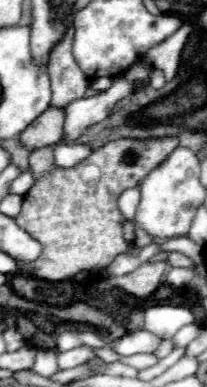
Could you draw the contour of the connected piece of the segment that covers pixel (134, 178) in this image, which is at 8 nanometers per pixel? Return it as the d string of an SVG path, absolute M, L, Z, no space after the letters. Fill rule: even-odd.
M164 136L162 140L160 138L148 138L146 142L144 140L132 140L132 138L120 138L120 140L112 140L112 142L106 142L104 146L96 148L86 160L82 160L80 164L76 164L72 168L55 168L50 147L34 150L29 157L29 166L35 178L34 186L24 196L22 212L18 214L16 224L20 228L24 228L32 238L40 240L40 244L44 244L44 256L40 256L40 260L36 260L32 264L20 264L20 266L22 268L34 268L38 278L50 280L50 282L68 280L78 270L106 268L114 260L114 256L128 250L128 244L122 238L122 224L126 222L126 218L118 210L118 204L116 204L118 196L124 190L136 186L152 168L156 168L156 164L164 162L176 146L178 146L178 138L174 138L174 136ZM45 155L50 158L52 174L41 174L42 168L45 168L41 166L46 164Z

